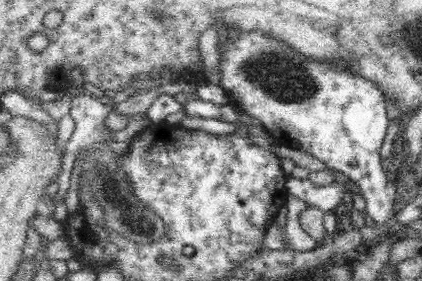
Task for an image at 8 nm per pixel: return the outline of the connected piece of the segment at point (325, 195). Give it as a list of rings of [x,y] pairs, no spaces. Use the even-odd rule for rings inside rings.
[[[288,176],[285,183],[287,193],[304,201],[309,207],[327,212],[336,209],[341,204],[344,193],[348,191],[342,184],[333,182],[330,185],[317,186],[307,179]]]

